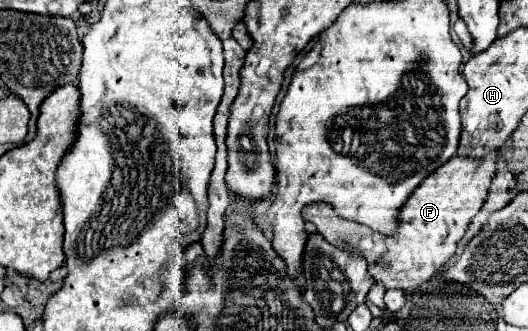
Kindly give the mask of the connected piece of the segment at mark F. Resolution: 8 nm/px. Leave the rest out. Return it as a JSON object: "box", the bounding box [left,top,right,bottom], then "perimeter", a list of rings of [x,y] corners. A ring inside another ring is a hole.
{"box":[303,153,499,291],"perimeter":[[[491,153],[481,159],[473,157],[451,157],[445,165],[441,165],[411,197],[405,201],[403,209],[399,209],[399,229],[391,237],[383,237],[367,225],[359,225],[357,221],[347,221],[335,213],[333,205],[311,203],[303,209],[303,217],[315,223],[317,231],[333,245],[339,241],[351,243],[357,251],[361,251],[367,259],[369,273],[375,283],[381,283],[385,289],[401,289],[413,291],[423,281],[431,279],[435,271],[439,271],[455,253],[457,241],[463,237],[469,221],[481,209],[487,199],[491,179],[497,173],[499,155]]]}

